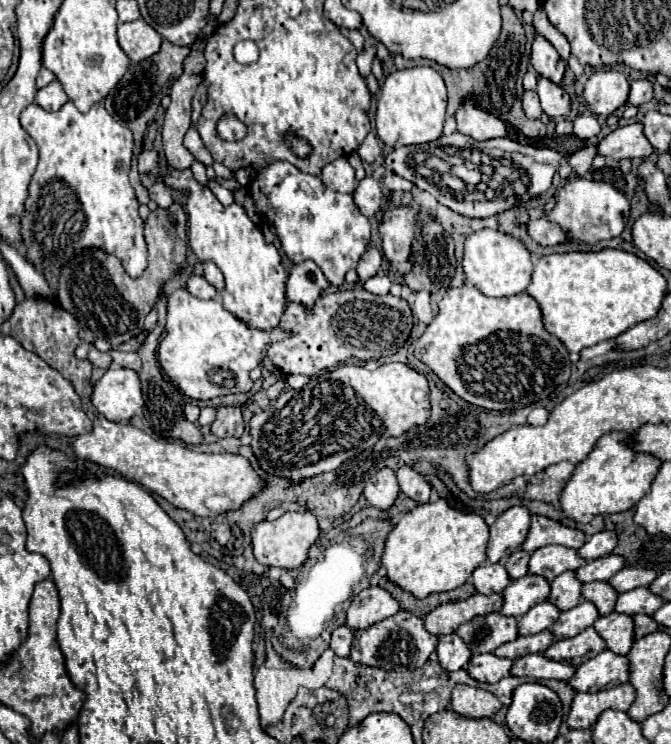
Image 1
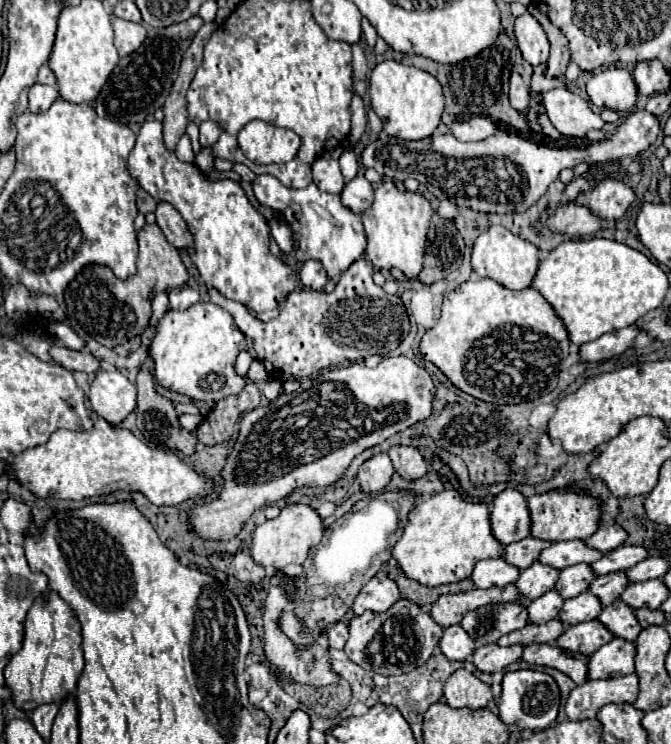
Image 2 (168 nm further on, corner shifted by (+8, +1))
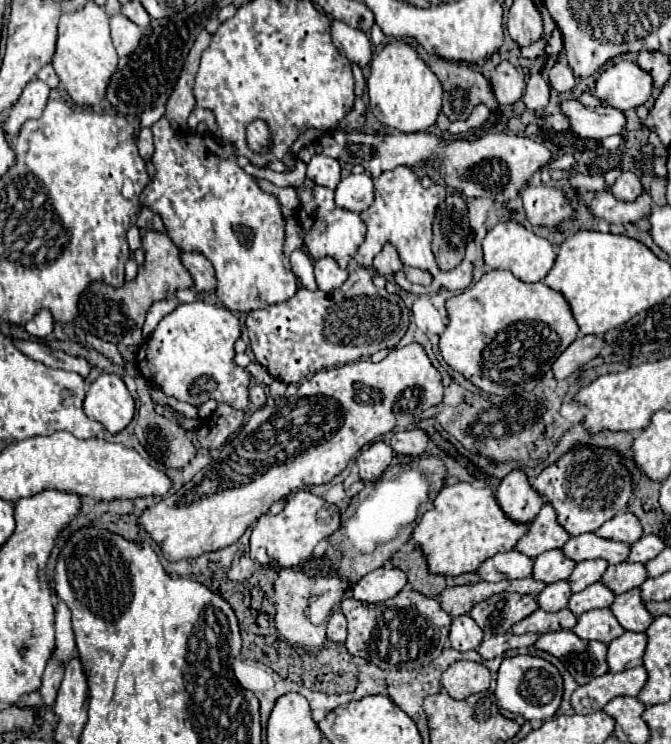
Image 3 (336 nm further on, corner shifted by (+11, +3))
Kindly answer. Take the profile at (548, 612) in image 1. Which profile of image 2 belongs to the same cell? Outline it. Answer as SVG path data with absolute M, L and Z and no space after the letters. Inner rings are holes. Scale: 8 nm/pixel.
M556 591L544 593L542 597L534 599L534 601L528 605L530 623L546 623L546 621L558 617L562 605L564 605L564 599L560 597L560 593L556 593Z

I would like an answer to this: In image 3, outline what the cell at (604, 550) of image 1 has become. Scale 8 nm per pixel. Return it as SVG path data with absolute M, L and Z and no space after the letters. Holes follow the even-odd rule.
M617 513L613 519L609 519L607 523L603 523L597 531L597 537L603 539L611 539L611 541L621 541L631 545L633 541L637 541L643 533L641 533L641 523L637 521L637 517L633 517L633 513Z

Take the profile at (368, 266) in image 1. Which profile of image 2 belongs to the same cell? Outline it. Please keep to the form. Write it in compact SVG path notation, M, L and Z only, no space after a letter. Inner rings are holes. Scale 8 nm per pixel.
M356 261L346 273L340 275L332 293L298 289L288 295L286 307L272 321L260 321L248 313L242 303L230 301L218 291L210 289L210 301L226 309L240 331L254 341L254 351L264 363L272 379L304 379L322 369L336 367L344 361L362 361L368 355L388 355L408 335L410 323L402 299L398 295L384 293L382 287L372 281L372 263Z

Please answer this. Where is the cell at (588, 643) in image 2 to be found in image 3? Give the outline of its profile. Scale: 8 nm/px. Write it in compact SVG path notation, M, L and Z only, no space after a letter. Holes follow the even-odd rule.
M593 609L583 613L571 631L583 641L601 641L601 643L609 643L625 633L625 629L613 617L611 609Z

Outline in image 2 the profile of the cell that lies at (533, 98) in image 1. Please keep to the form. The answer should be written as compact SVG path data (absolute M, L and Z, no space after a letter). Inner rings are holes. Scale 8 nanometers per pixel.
M514 71L510 75L510 103L514 109L524 111L528 109L528 101L530 101L530 89L524 83L524 79Z

